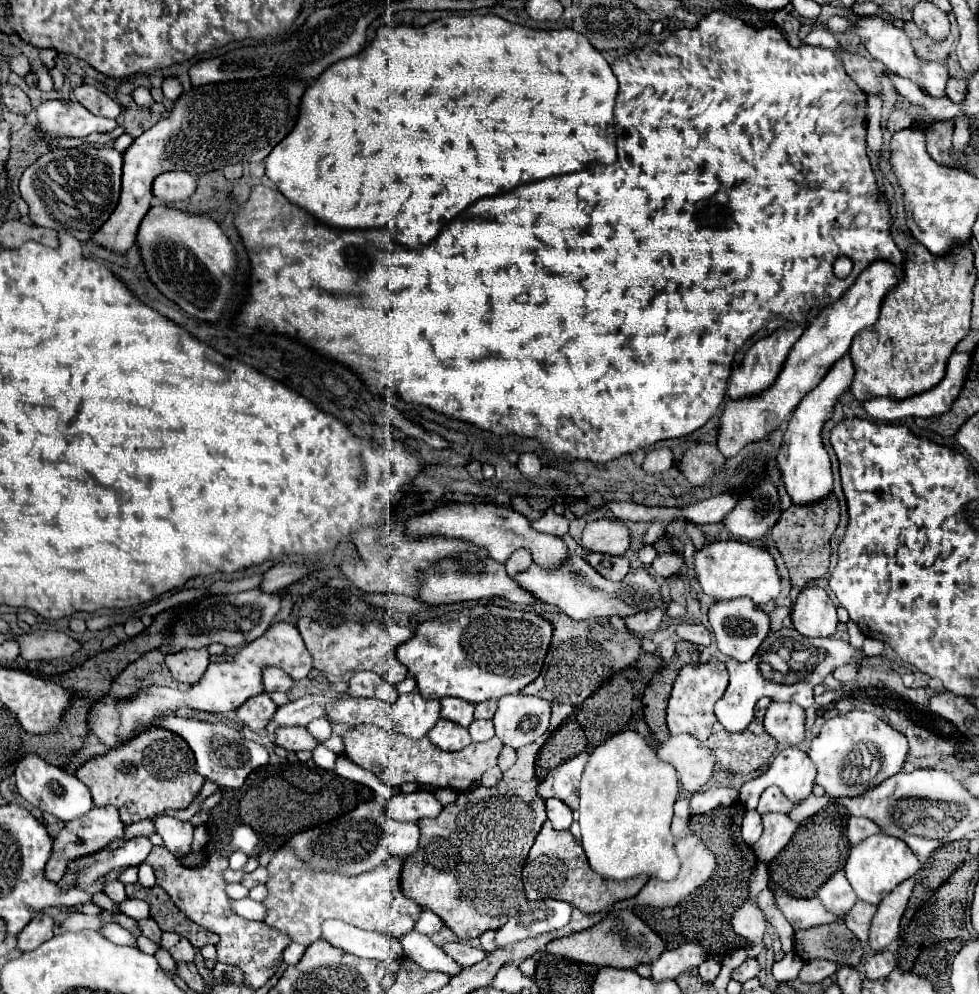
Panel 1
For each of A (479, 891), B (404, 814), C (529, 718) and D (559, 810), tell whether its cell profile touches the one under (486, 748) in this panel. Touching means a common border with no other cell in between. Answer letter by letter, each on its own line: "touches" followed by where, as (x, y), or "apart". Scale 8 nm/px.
A: touches (470, 787)
B: touches (425, 787)
C: touches (499, 739)
D: apart

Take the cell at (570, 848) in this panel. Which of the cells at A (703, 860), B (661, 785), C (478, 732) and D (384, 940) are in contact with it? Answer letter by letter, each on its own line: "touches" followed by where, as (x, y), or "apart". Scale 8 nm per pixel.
A: touches (633, 896)
B: touches (602, 875)
C: apart
D: apart

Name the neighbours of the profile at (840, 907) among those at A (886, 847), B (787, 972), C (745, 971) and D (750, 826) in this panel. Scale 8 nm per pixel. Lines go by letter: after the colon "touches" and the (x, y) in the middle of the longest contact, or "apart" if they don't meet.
A: touches (851, 884)
B: apart
C: apart
D: apart

